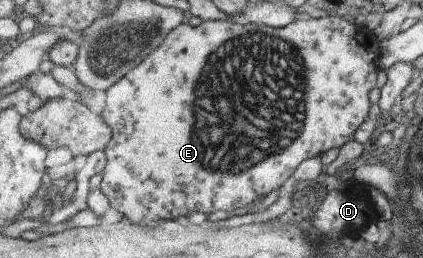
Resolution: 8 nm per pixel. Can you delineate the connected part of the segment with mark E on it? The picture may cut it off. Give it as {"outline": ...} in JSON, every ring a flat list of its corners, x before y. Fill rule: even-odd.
{"outline":[[331,16,326,18,296,19,282,28,274,28,263,24,241,24,233,20,202,22,193,27,188,23,178,25,166,42,143,63,140,63,131,75,115,82,105,93,107,94,106,110,103,119,111,123,113,141,107,146,107,162,103,180,99,189,107,197,110,205,120,212,124,219,129,219,138,226,154,227,158,221,179,220,179,217,203,211,237,211,241,207,252,206,267,193,281,188,293,177,296,169,306,159,327,153,331,147,343,147,355,139,359,127,367,121,371,109,371,89,377,87,379,79,380,42,373,32,365,30,347,19]]}

